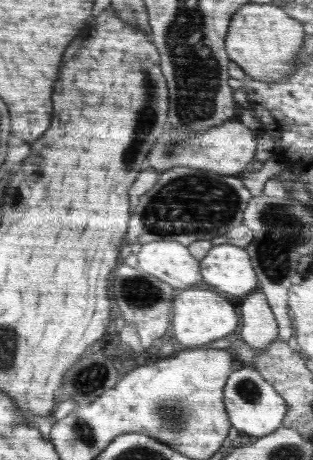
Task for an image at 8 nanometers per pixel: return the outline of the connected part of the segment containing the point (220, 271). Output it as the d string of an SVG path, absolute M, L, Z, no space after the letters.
M235 244L213 245L206 256L200 261L201 274L205 282L211 286L216 286L222 292L228 292L234 296L247 296L250 292L260 286L256 270L253 268L252 258L248 249Z

